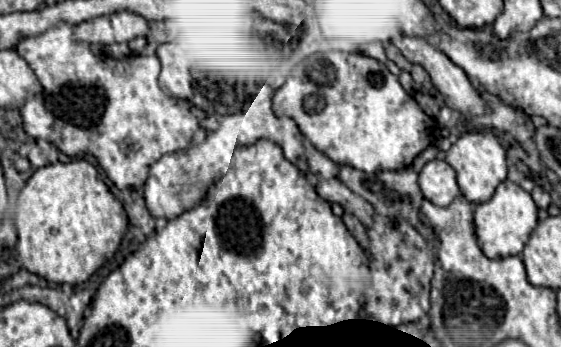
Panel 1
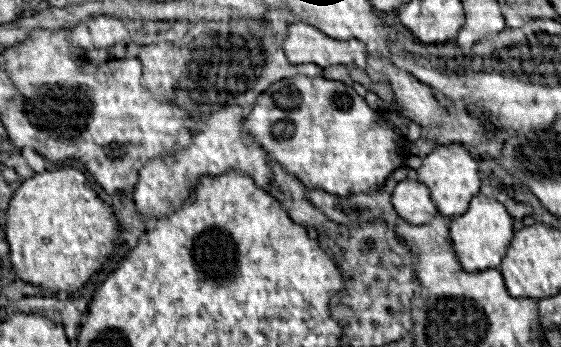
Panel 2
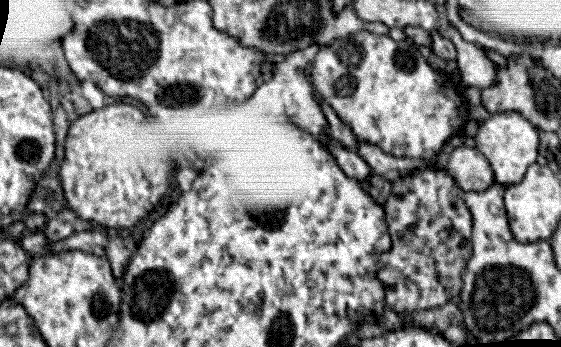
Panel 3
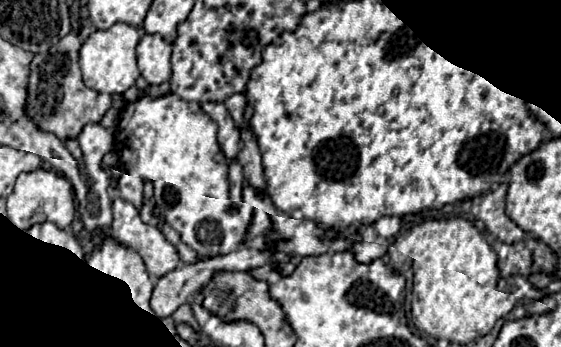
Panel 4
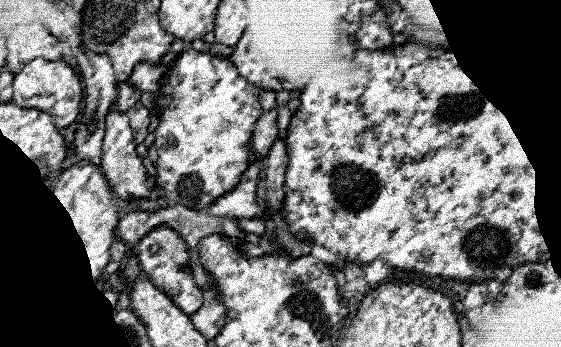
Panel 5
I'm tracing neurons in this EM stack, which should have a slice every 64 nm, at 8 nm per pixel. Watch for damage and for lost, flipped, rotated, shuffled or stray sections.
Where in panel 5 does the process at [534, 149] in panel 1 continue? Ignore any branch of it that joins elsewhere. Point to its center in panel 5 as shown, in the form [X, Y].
[112, 24]

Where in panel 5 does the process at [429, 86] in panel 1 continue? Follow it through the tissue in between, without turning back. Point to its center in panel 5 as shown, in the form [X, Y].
[139, 115]

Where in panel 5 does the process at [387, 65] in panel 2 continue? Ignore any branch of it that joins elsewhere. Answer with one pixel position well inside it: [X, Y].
[146, 76]

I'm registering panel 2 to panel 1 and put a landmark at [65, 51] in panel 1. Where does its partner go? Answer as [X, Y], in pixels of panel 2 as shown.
[45, 60]

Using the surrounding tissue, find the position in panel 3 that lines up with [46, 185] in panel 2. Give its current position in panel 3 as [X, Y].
[104, 122]

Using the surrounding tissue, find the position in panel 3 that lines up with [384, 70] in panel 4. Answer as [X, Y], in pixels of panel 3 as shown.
[282, 298]

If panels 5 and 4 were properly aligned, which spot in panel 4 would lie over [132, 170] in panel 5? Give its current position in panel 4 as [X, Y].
[148, 240]

